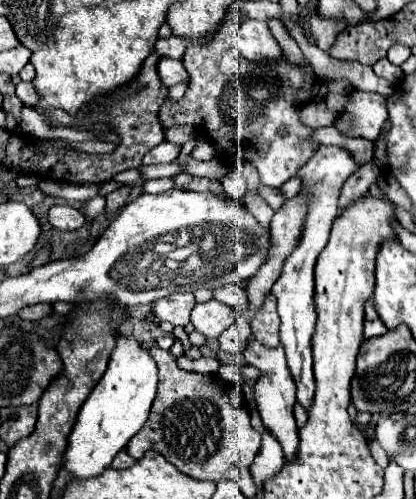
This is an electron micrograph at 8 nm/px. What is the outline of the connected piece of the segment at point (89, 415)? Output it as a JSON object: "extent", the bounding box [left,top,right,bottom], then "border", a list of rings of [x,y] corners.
{"extent":[62,335,158,481],"border":[[[118,335],[116,349],[110,357],[108,369],[102,381],[94,387],[88,401],[81,407],[76,423],[68,435],[68,445],[64,451],[62,469],[70,473],[72,479],[84,481],[98,477],[126,443],[142,429],[150,415],[152,401],[156,397],[158,369],[148,351],[134,339],[124,339]]]}

